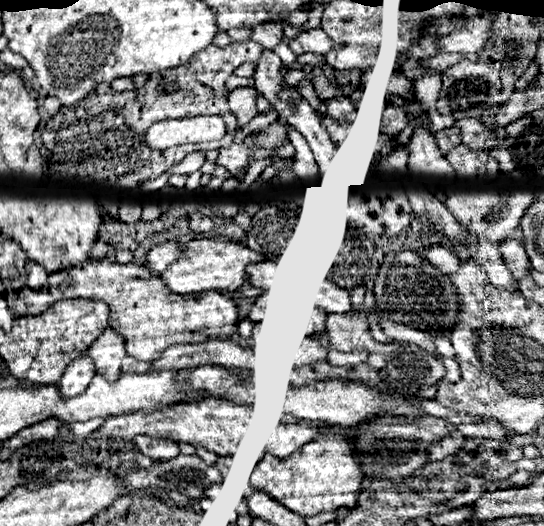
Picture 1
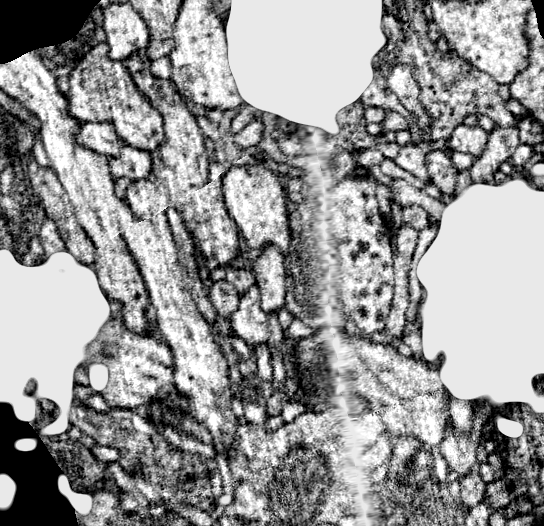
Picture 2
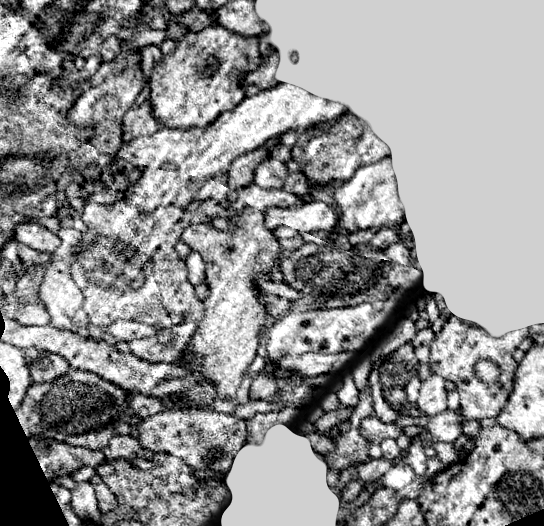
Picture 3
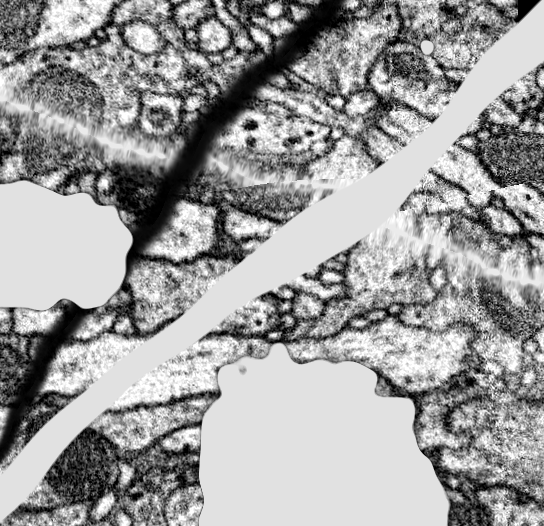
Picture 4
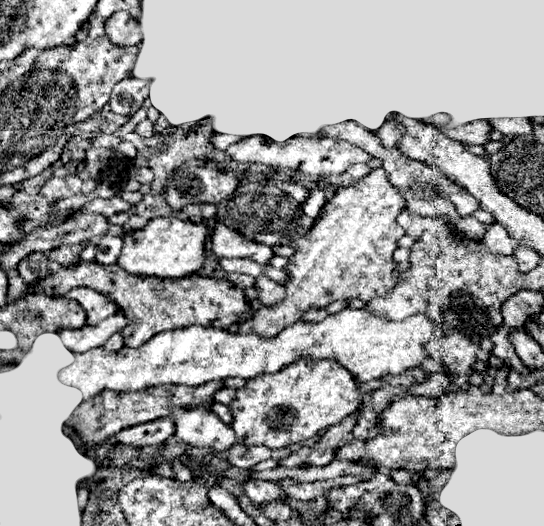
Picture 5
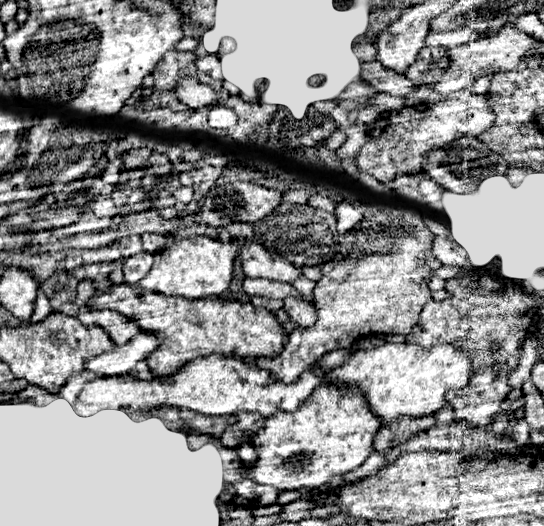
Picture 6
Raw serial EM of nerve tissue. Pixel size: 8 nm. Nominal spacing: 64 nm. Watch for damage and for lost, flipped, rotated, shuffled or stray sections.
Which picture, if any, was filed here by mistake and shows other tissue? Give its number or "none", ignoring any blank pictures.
none

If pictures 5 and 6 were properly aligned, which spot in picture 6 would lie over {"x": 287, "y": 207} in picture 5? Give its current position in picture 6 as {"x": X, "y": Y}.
{"x": 324, "y": 229}

